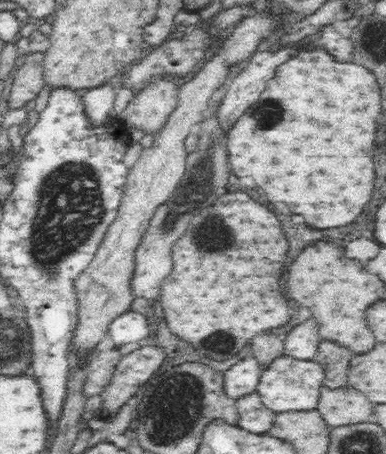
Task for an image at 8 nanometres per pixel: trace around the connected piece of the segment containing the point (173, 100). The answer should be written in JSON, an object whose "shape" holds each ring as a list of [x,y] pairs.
{"shape":[[[166,80],[149,84],[139,96],[135,95],[128,106],[119,114],[117,121],[125,129],[143,132],[143,136],[157,136],[165,125],[171,112],[178,104],[177,85]]]}

